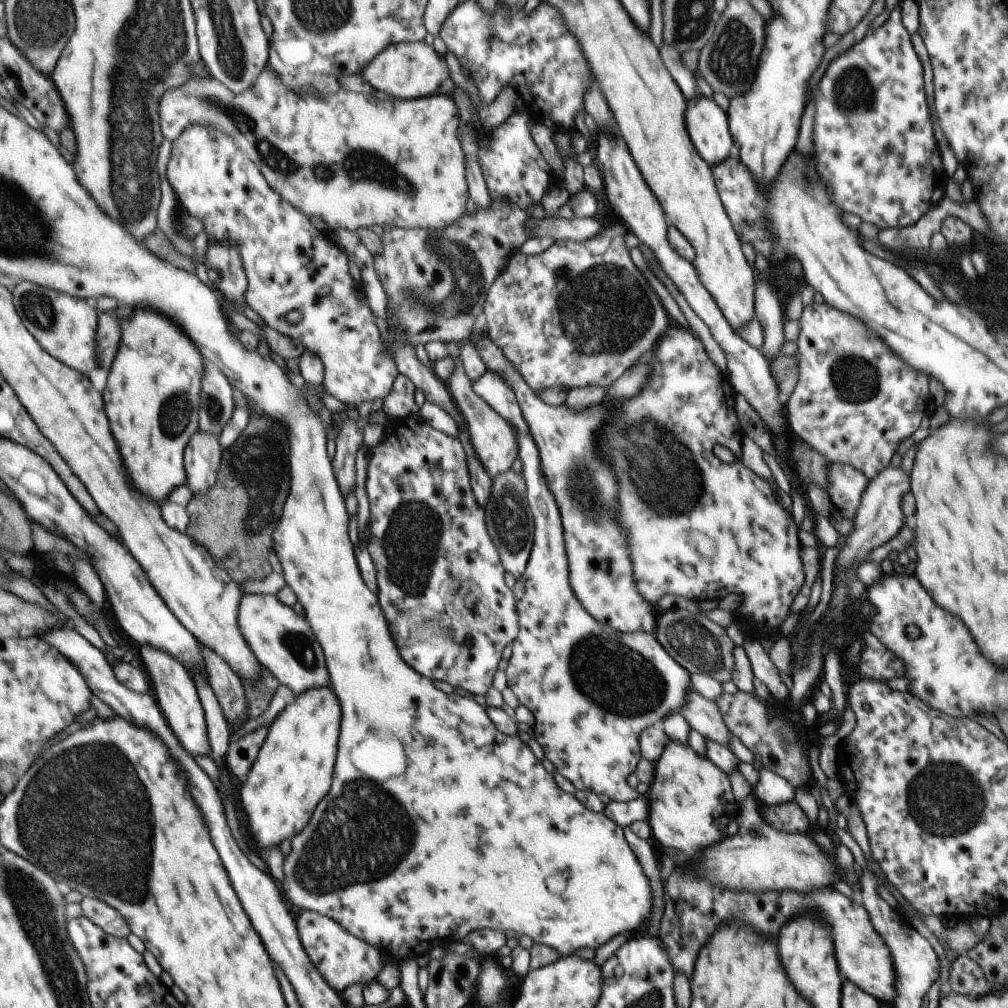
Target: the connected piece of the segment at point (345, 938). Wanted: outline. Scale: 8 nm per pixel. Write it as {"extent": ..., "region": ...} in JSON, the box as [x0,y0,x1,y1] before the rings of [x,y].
{"extent":[295,910,382,994],"region":[[[299,910],[295,916],[298,937],[311,964],[314,964],[319,976],[325,984],[332,988],[337,994],[341,994],[349,985],[363,985],[376,980],[379,970],[382,968],[378,950],[356,939],[352,934],[343,930],[333,919],[320,914]]]}

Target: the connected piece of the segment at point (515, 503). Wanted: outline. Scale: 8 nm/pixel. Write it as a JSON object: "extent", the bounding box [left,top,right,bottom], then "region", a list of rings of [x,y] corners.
{"extent":[482,468,534,579],"region":[[[509,468],[501,474],[492,476],[490,493],[482,506],[485,528],[497,551],[504,572],[509,572],[515,579],[523,574],[533,540],[534,526],[525,491],[522,474],[516,474]]]}

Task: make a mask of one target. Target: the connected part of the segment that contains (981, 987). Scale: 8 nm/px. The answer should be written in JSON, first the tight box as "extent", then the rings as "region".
{"extent":[948,954,991,995],"region":[[[967,954],[957,955],[951,961],[948,984],[951,991],[964,995],[982,995],[991,990],[981,967]]]}

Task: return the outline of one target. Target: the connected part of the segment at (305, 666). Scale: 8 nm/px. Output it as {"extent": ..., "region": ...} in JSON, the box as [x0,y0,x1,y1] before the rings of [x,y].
{"extent":[237,593,330,697],"region":[[[243,593],[237,607],[237,626],[245,644],[261,667],[265,667],[289,688],[296,697],[308,688],[330,686],[320,644],[308,622],[290,606],[277,600],[275,595]]]}

